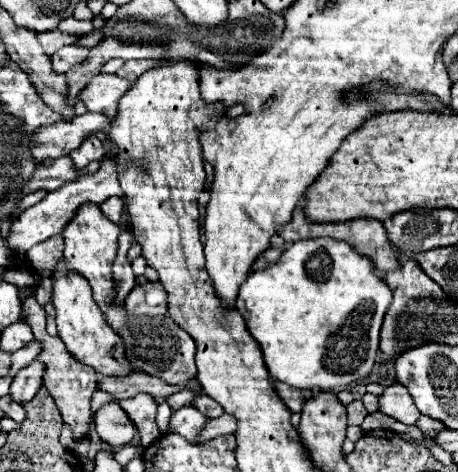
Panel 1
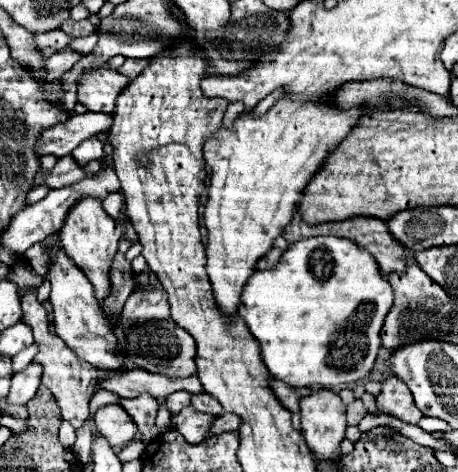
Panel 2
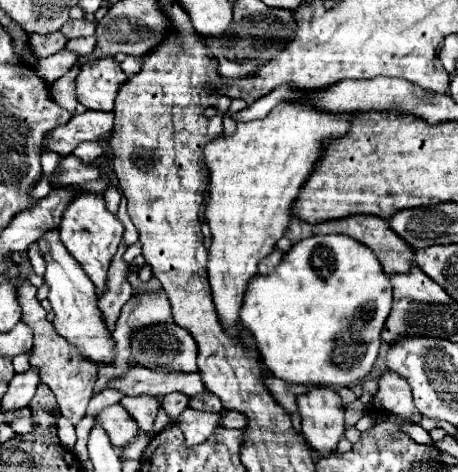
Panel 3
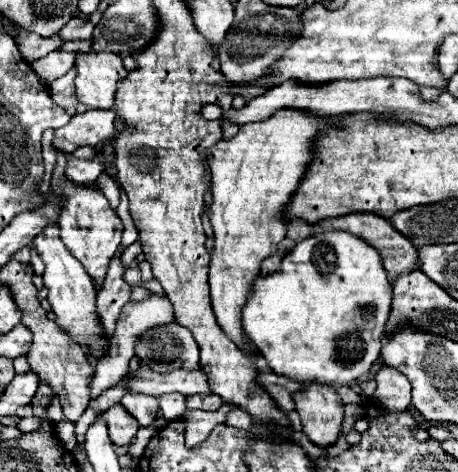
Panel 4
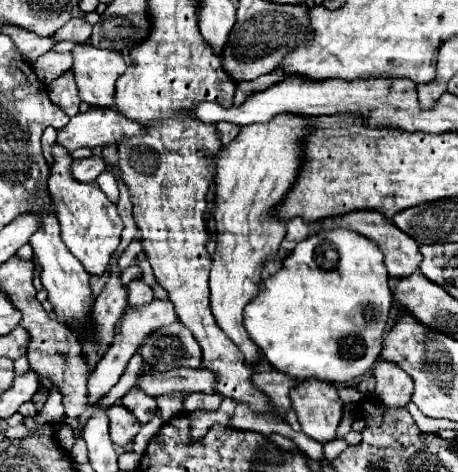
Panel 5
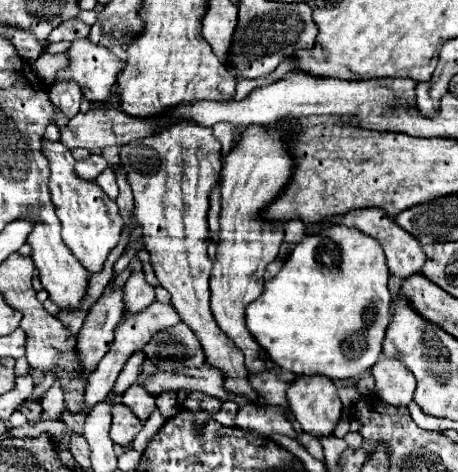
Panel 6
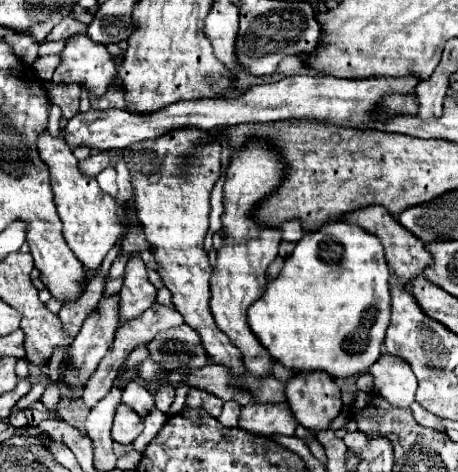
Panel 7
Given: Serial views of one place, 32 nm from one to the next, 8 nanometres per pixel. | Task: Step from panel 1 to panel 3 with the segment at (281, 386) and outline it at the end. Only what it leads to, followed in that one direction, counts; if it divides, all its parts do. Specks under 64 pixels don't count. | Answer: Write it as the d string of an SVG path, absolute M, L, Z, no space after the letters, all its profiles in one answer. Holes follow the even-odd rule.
M266 376L264 378L266 386L270 388L270 394L274 396L274 400L286 410L286 412L296 412L296 396L306 392L308 386L300 386L300 384L288 384L286 380L280 380L276 376Z

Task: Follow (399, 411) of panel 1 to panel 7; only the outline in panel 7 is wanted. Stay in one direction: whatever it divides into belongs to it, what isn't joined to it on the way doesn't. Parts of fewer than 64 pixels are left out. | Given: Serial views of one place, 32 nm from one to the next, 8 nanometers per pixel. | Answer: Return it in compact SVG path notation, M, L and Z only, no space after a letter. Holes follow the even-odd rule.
M382 354L376 364L372 364L370 374L374 376L374 392L386 398L392 406L410 408L416 402L418 380L398 356Z

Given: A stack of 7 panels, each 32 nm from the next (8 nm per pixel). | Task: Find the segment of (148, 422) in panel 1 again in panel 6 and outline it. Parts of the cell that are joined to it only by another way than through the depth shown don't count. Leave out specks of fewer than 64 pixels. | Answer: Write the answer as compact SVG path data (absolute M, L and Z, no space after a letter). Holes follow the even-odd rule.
M132 384L122 394L122 404L126 404L140 420L146 420L156 408L154 396L148 396L148 392L144 388L140 388L140 384Z

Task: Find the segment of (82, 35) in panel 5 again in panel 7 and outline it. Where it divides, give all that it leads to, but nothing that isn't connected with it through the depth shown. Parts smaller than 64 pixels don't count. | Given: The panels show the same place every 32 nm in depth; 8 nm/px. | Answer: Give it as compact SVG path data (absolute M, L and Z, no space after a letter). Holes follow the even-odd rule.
M64 18L64 20L48 34L48 40L62 40L62 38L66 38L68 34L74 34L74 32L84 34L86 28L88 28L88 26L82 24L82 22L76 22L76 20L72 20L72 18Z

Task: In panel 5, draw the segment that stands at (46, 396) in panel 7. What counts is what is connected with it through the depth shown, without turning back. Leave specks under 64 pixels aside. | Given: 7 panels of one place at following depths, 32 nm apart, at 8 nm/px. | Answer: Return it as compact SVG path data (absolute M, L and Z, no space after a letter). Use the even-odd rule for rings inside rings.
M52 387L41 413L37 418L25 418L25 425L28 428L35 428L40 424L59 423L64 416L63 396L56 387Z

